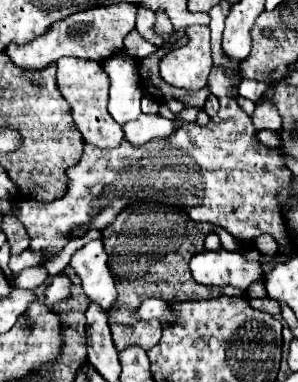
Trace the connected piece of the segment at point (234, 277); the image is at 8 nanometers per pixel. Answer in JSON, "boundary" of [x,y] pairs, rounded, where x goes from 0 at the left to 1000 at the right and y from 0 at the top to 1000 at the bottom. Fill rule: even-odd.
{"boundary":[[[685,654],[638,681],[638,707],[658,738],[698,749],[792,749],[826,759],[846,738],[879,733],[866,686],[826,686],[805,660]]]}

